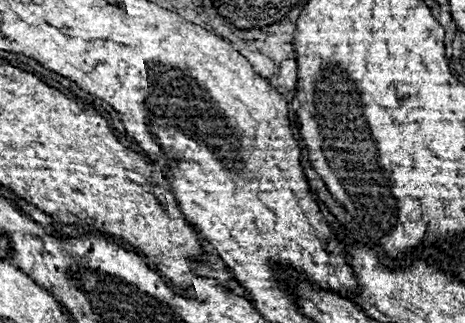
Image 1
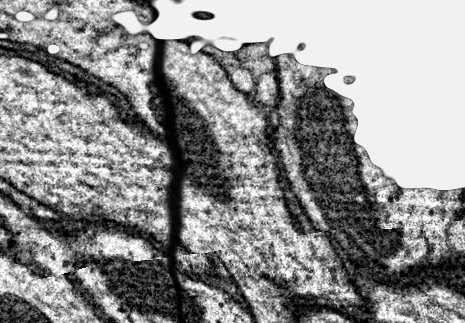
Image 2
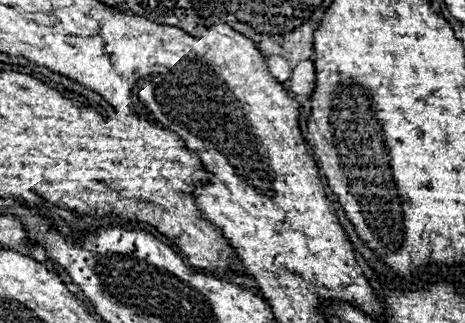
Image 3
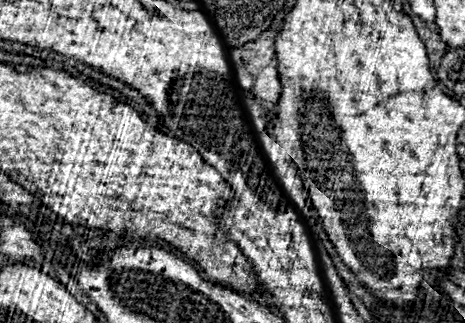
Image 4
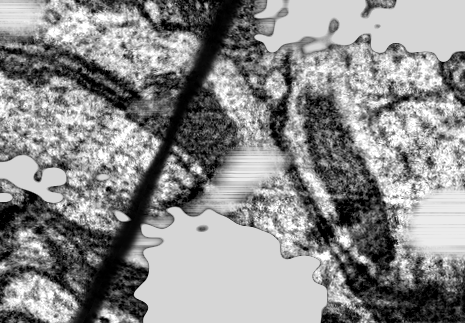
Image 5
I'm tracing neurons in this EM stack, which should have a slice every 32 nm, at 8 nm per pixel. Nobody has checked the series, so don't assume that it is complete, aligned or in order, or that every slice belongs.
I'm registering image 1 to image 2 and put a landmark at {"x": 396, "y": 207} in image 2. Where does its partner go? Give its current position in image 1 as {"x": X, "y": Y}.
{"x": 416, "y": 186}

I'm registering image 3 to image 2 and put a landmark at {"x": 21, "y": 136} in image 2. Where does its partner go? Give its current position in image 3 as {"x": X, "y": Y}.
{"x": 13, "y": 149}

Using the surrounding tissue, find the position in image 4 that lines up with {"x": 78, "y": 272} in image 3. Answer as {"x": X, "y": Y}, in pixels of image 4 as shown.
{"x": 86, "y": 282}

